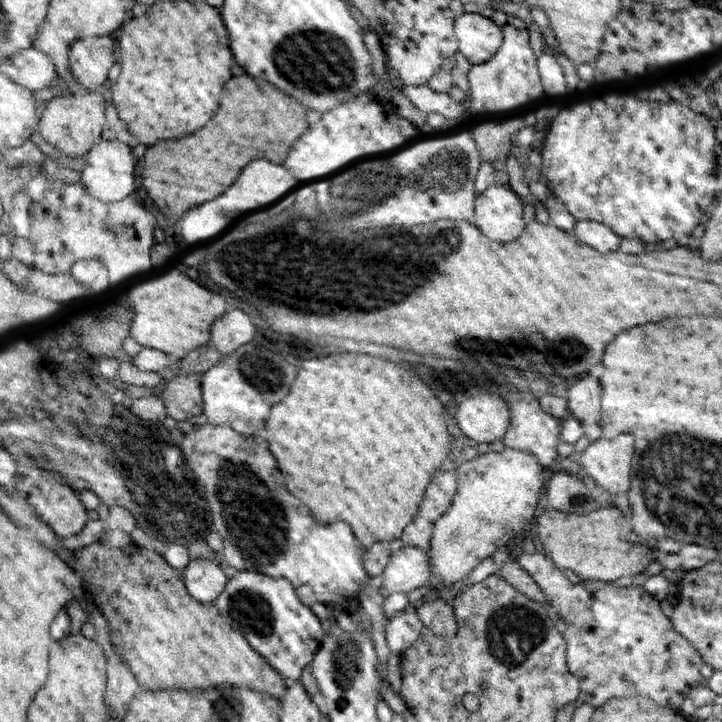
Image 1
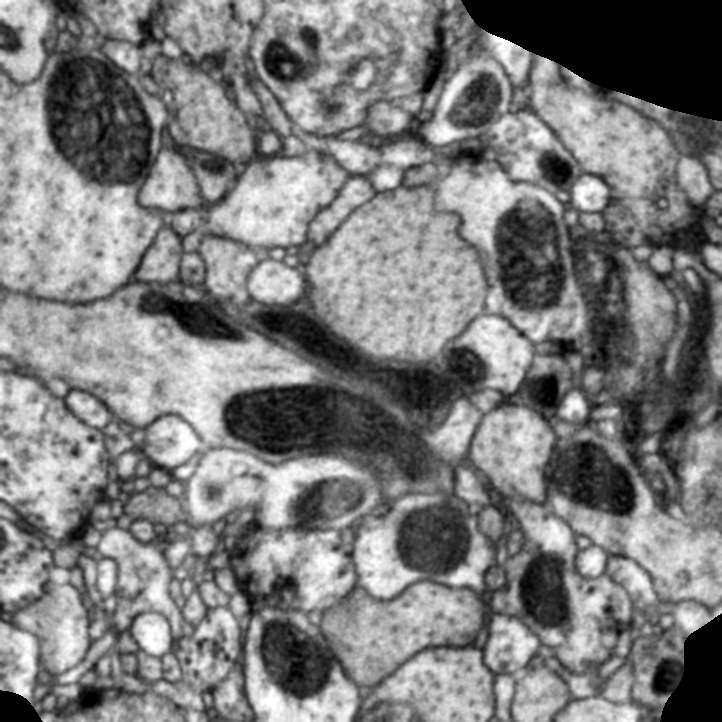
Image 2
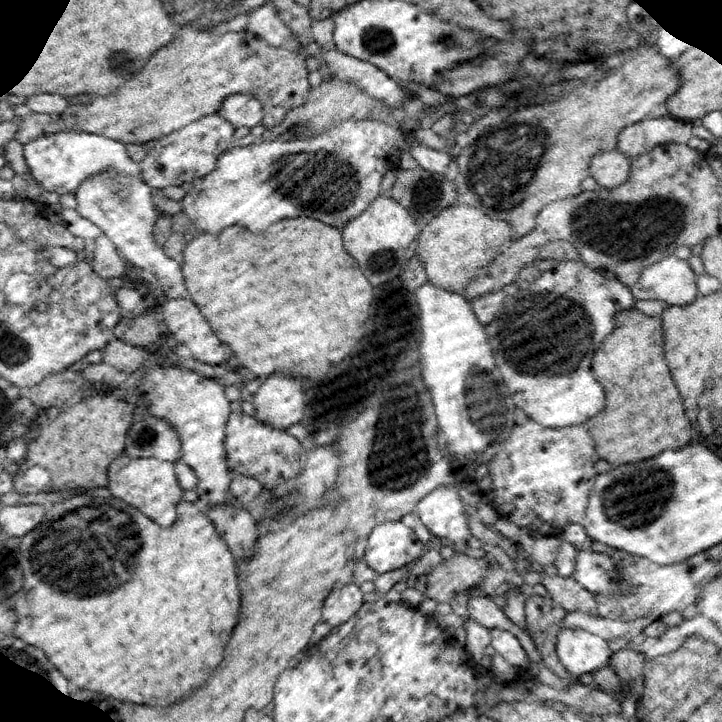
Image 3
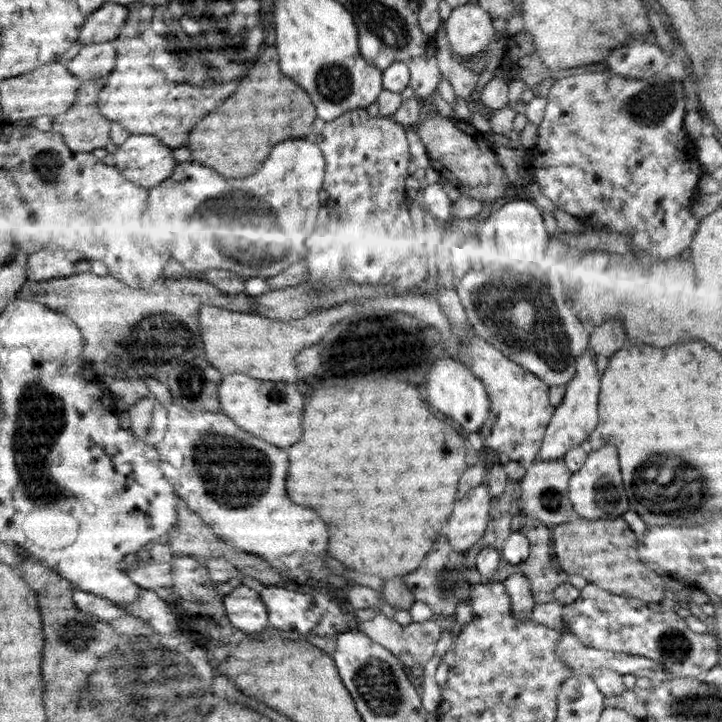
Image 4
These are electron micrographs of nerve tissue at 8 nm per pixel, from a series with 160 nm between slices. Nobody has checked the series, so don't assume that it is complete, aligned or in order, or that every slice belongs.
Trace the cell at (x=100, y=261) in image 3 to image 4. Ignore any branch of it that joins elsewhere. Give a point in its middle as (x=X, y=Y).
(x=418, y=644)

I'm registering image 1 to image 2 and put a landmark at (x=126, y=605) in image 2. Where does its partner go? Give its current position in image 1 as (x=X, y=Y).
(x=518, y=61)

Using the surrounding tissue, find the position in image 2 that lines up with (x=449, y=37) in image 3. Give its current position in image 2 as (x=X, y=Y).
(x=700, y=392)

